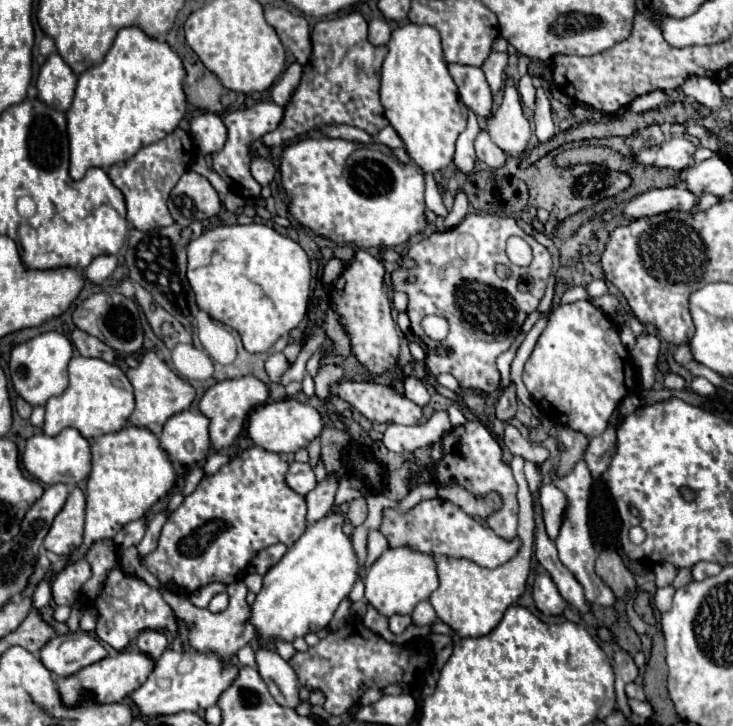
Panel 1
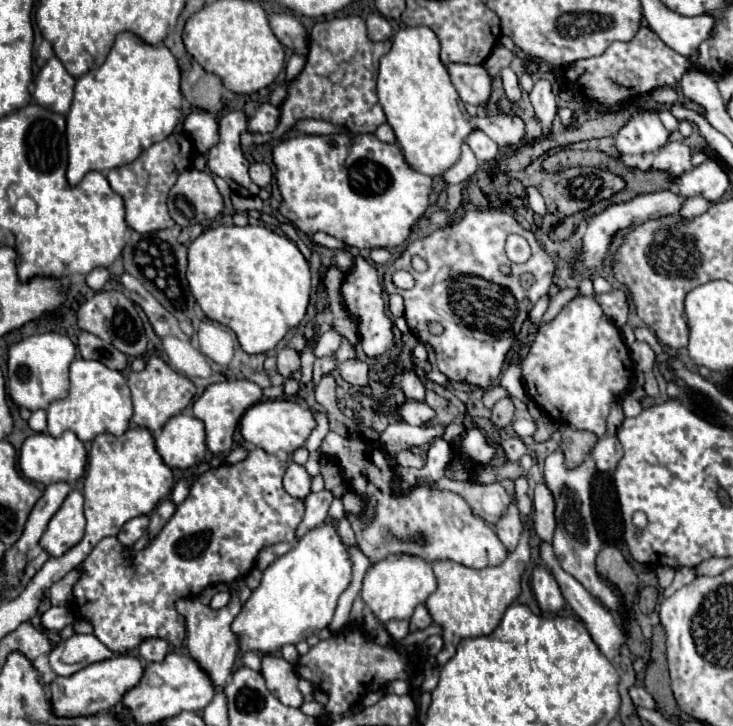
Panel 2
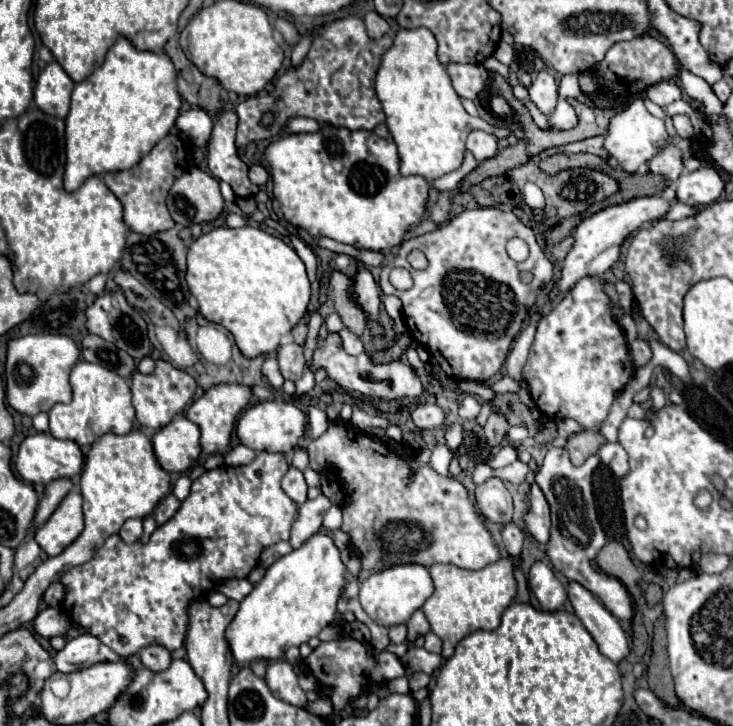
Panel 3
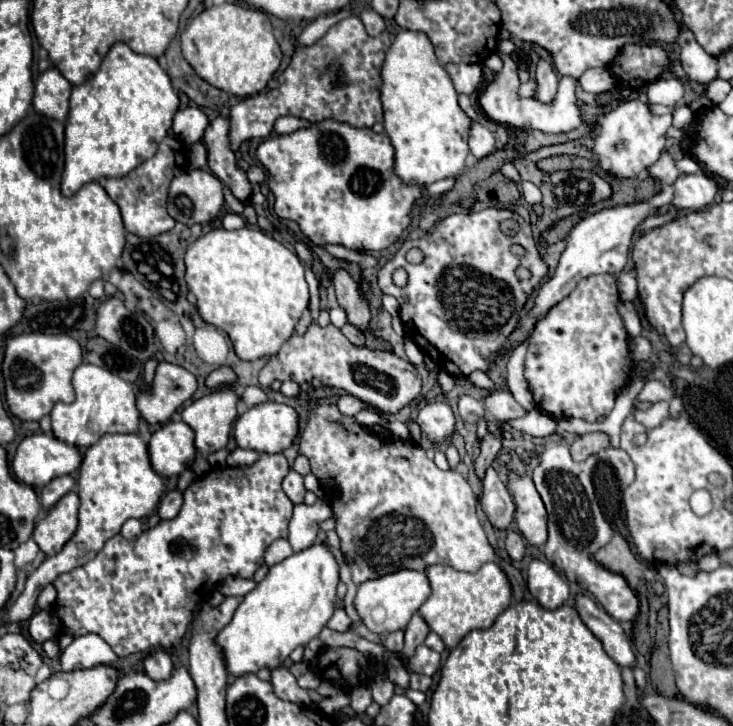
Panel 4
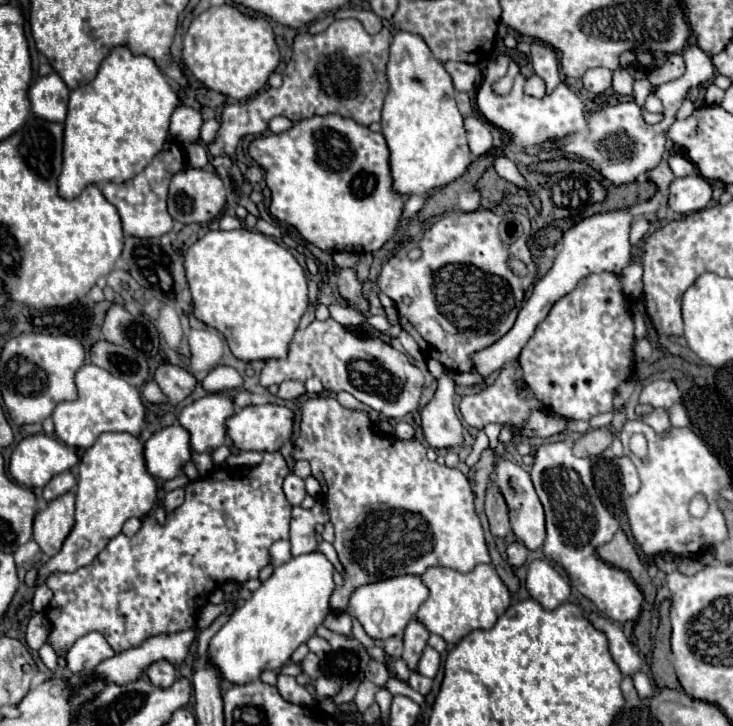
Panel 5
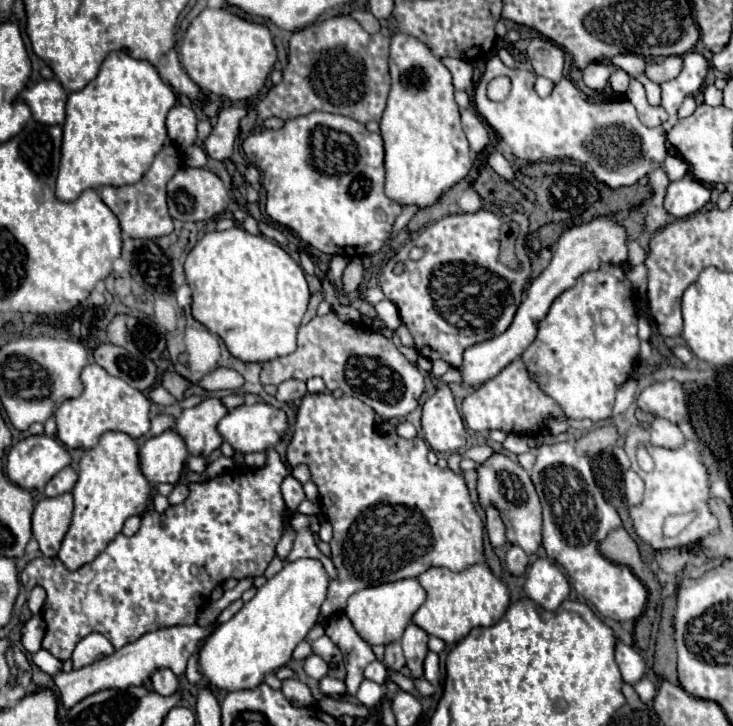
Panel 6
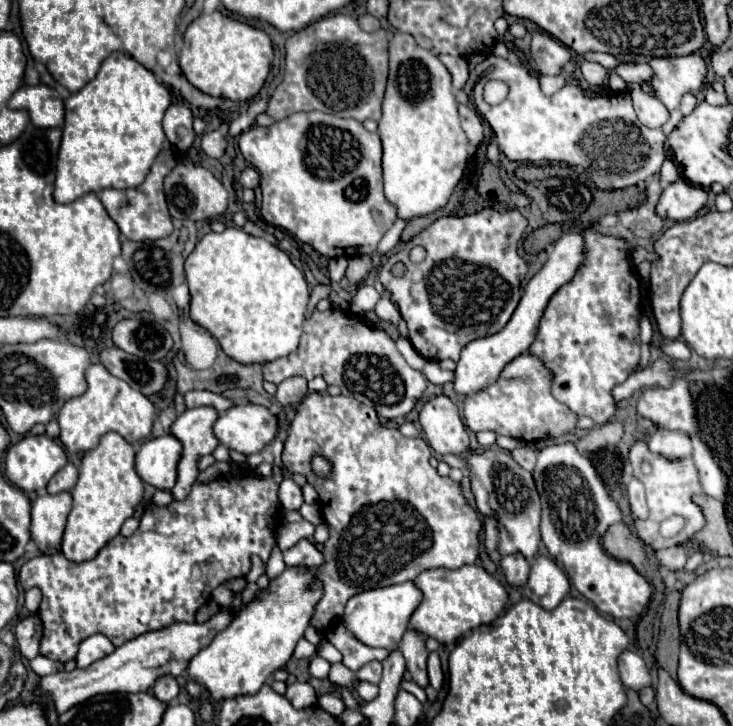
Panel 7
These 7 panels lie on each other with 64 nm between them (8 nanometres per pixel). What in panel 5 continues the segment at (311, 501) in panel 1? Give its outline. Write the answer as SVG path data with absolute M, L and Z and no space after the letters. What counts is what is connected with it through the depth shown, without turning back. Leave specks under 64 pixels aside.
M316 502L314 508L304 510L296 506L292 510L292 524L290 524L290 544L292 544L292 556L300 554L310 554L316 552L316 524L326 524L328 522L328 510L324 508L322 502Z

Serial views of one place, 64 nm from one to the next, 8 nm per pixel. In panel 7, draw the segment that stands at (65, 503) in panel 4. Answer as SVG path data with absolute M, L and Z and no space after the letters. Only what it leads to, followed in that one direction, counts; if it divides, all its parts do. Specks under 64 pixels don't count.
M70 492L44 494L32 502L32 540L42 554L56 554L62 544L64 524L72 510Z

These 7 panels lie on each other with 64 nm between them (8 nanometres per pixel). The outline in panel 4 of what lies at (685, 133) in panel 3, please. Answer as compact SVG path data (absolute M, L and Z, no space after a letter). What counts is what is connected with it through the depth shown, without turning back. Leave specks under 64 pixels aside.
M684 104L684 106L680 106L676 112L674 112L674 126L678 126L678 128L682 128L684 124L688 124L688 122L692 122L692 118L694 118L694 114L692 114L692 110Z

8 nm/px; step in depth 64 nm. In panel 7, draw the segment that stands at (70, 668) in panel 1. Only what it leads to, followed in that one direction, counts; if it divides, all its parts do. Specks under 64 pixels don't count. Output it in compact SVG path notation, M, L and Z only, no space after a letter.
M94 634L90 638L86 638L82 644L80 644L80 650L78 650L78 656L76 656L76 662L78 662L78 668L88 668L90 664L94 664L96 660L108 656L114 652L114 644L102 636L102 634Z

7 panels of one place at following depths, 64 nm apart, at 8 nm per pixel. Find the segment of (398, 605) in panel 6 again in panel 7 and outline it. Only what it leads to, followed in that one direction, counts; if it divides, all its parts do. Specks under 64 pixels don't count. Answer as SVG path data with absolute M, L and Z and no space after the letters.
M402 582L394 586L384 586L376 590L366 590L352 596L346 604L342 624L344 628L362 644L370 648L398 648L404 632L408 630L408 620L422 600L422 592L412 582Z

